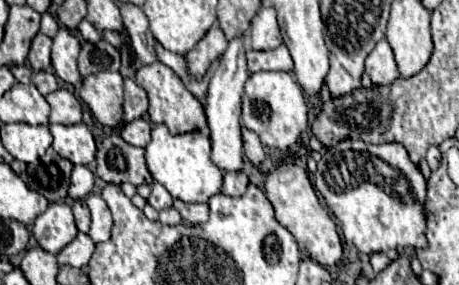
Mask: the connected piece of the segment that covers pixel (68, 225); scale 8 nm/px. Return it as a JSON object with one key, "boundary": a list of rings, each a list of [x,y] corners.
{"boundary":[[[52,203],[40,217],[36,217],[32,235],[38,245],[50,253],[58,253],[76,237],[74,215],[68,203]]]}

